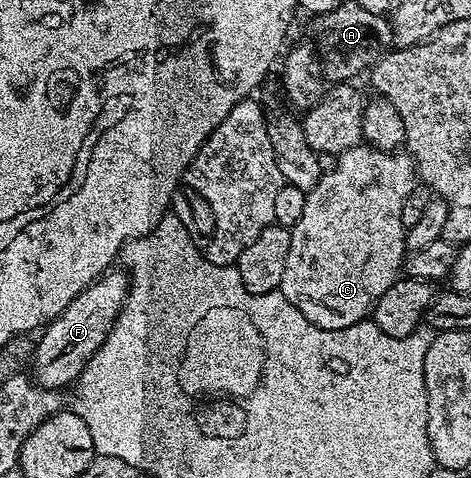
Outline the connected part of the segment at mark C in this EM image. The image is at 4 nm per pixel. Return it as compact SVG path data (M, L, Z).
M360 144L349 148L344 154L338 155L334 159L335 167L328 169L319 177L319 183L312 190L307 191L305 200L305 212L301 220L297 220L295 226L290 227L291 239L289 240L289 260L285 260L285 272L281 276L279 293L305 316L315 326L320 326L326 330L344 330L353 324L364 321L374 311L377 300L392 286L401 276L401 271L405 266L405 255L408 253L407 239L405 237L405 227L401 224L401 204L405 204L405 196L417 184L417 167L410 154L406 152L392 152L389 150L379 150L375 146Z

